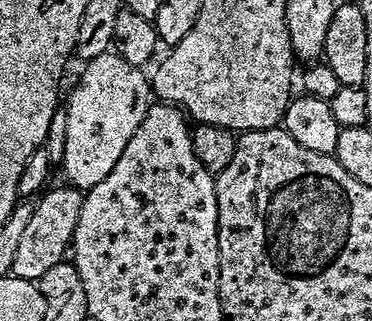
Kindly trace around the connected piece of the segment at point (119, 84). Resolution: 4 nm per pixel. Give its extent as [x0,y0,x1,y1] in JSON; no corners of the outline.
[61,50,153,190]

